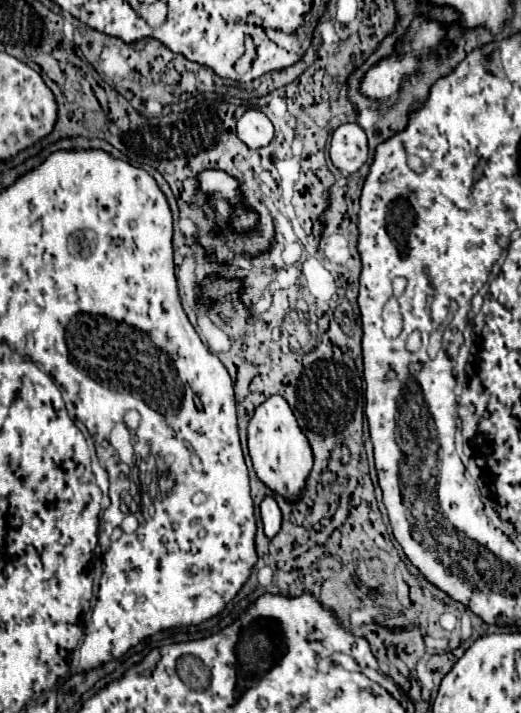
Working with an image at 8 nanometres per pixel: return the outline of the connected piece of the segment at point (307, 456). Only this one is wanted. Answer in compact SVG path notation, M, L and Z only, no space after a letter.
M274 394L256 408L248 424L248 448L258 478L270 490L286 496L288 500L296 500L302 494L304 482L312 468L312 450L308 438L298 428L298 422L282 396Z

